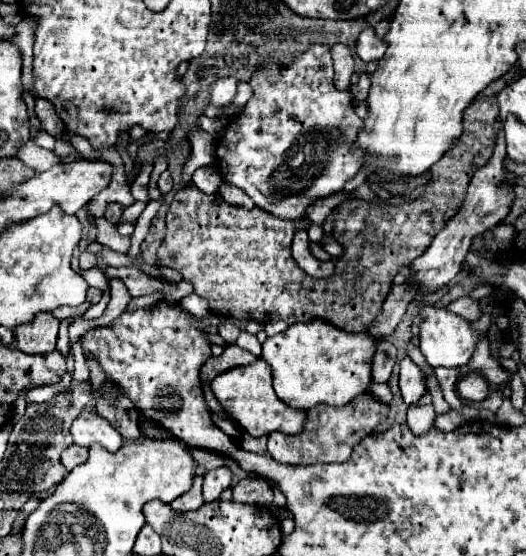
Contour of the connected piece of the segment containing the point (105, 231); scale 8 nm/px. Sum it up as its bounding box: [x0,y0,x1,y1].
[96,217,130,254]

